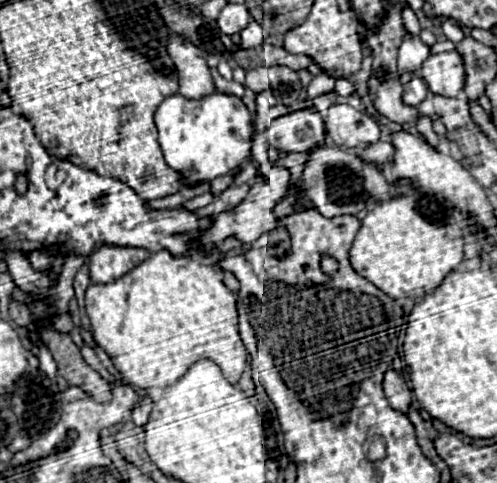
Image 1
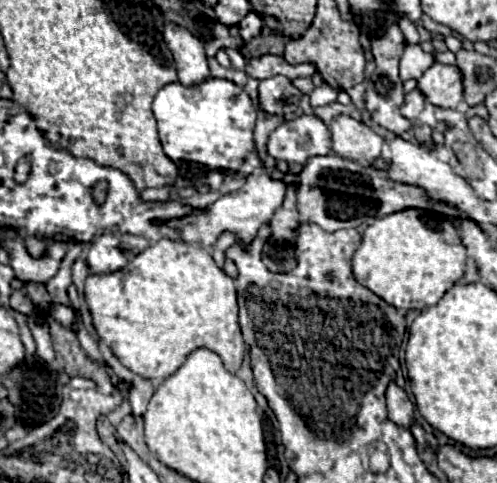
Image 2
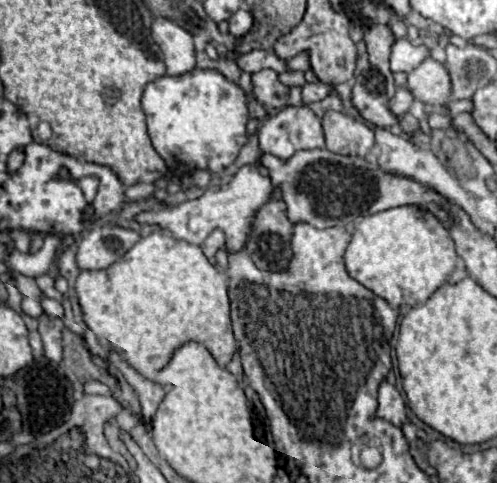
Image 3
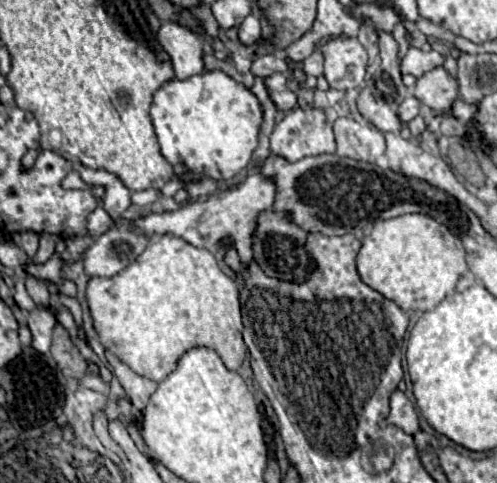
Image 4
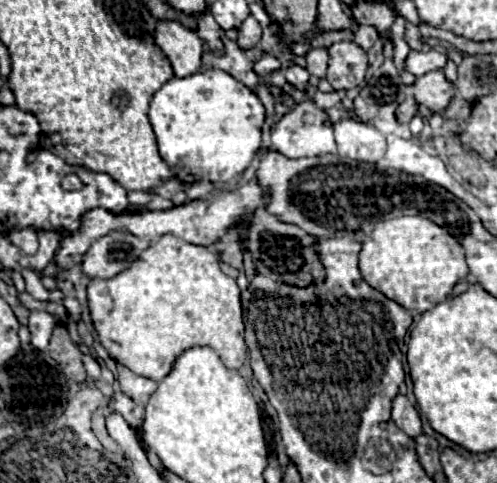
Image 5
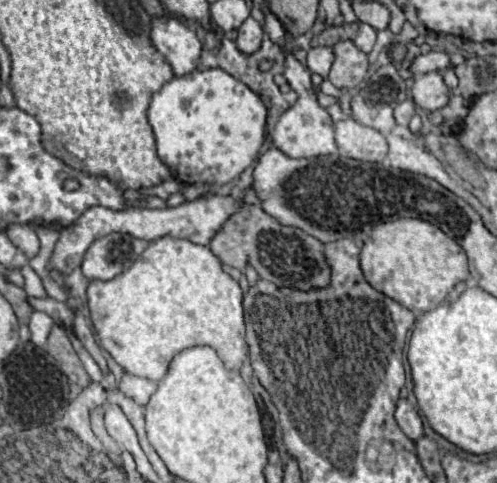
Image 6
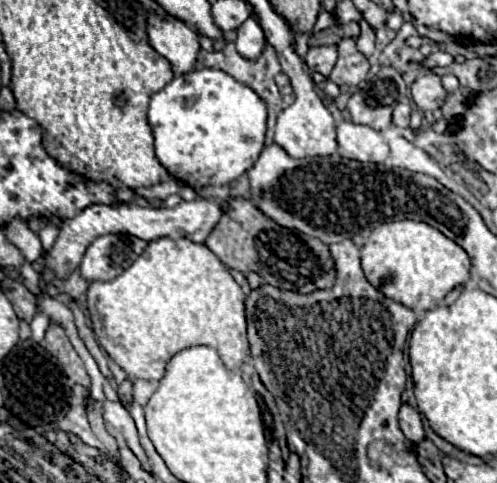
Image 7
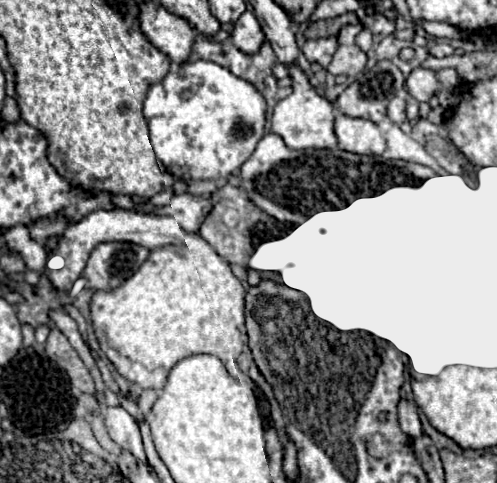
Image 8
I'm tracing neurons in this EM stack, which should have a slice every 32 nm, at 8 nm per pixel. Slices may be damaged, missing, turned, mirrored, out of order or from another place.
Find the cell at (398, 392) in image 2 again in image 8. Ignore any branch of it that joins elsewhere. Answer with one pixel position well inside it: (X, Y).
(408, 414)

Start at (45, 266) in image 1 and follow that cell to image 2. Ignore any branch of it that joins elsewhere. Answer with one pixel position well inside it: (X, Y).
(35, 247)

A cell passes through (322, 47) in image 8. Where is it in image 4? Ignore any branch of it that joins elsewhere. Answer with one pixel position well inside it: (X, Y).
(314, 66)

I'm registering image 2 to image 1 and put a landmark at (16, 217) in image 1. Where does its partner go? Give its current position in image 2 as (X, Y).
(15, 206)

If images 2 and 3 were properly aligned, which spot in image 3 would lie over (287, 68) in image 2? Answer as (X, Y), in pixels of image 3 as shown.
(277, 63)

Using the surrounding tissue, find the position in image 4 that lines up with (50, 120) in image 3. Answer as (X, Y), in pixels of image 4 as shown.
(60, 125)

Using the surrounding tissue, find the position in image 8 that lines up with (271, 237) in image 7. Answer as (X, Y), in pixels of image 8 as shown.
(268, 229)

